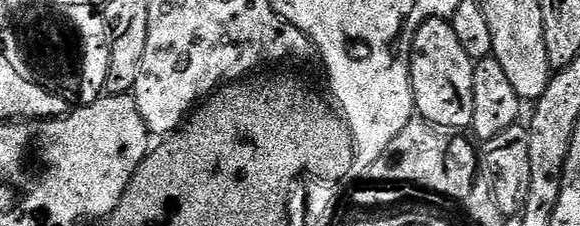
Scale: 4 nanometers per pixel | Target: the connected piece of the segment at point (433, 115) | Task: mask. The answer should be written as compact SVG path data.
M443 18L427 20L413 41L413 56L409 64L413 81L413 102L418 115L434 127L446 126L451 132L465 132L475 116L475 60L467 56L459 36L455 36L452 21Z

